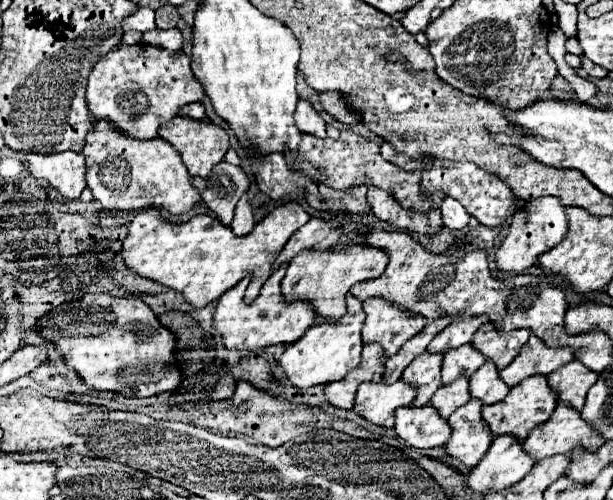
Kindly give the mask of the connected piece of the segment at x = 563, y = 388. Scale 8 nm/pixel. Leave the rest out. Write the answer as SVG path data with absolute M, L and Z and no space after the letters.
M573 360L571 364L565 364L565 368L559 368L559 372L547 376L547 384L555 390L559 404L567 404L581 412L587 390L597 382L597 378L597 372L587 372L579 360Z

